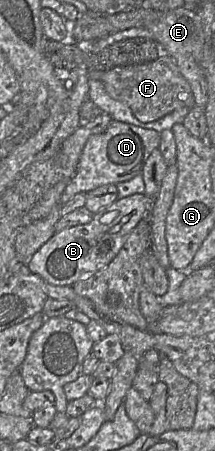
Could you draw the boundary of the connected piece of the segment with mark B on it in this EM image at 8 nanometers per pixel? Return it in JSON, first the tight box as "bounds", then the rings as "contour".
{"bounds":[26,194,151,286],"contour":[[[133,194],[117,199],[96,213],[90,223],[56,232],[26,265],[32,273],[56,286],[71,286],[77,281],[88,278],[113,260],[132,230],[143,218],[147,218],[150,206],[151,200],[145,194]]]}

